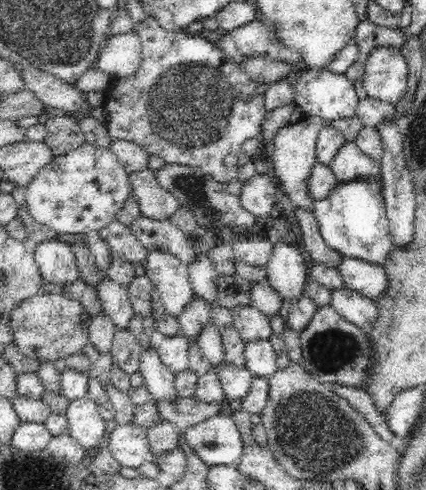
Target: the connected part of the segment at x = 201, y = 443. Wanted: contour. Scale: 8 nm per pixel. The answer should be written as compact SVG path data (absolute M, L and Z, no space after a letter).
M217 414L201 424L191 426L182 436L185 438L185 449L193 451L205 464L208 465L231 465L237 464L243 451L241 434L231 416Z

